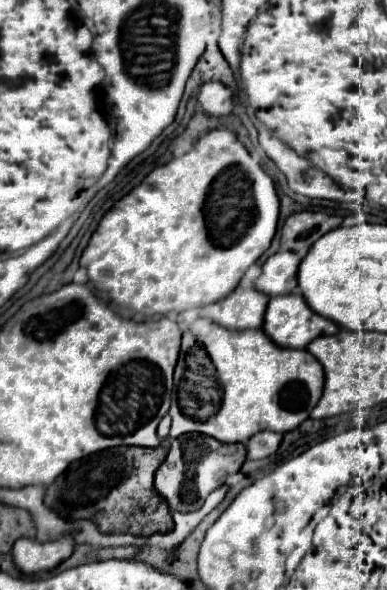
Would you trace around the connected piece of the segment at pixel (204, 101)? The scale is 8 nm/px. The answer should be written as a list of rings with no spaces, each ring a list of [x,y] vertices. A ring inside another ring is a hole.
[[[209,80],[199,90],[199,102],[209,116],[227,116],[233,110],[233,90],[217,80]]]

